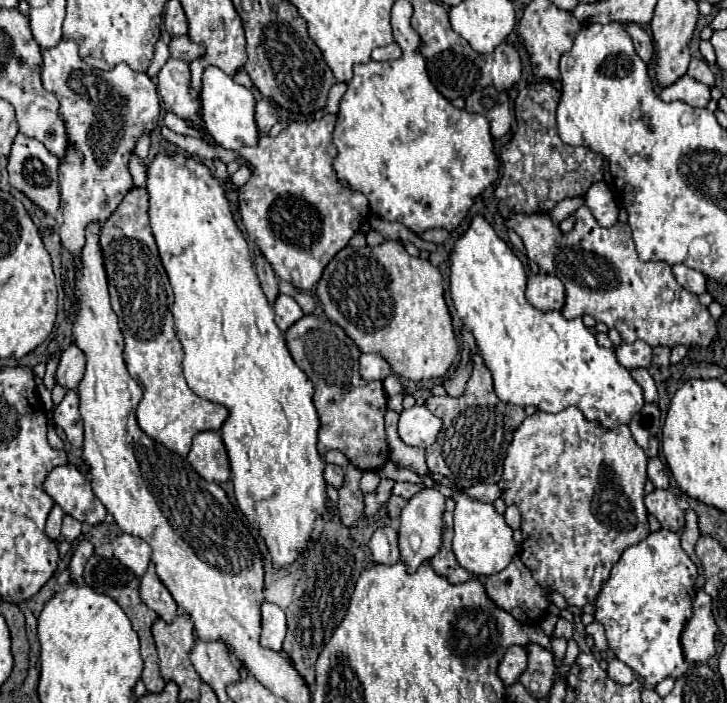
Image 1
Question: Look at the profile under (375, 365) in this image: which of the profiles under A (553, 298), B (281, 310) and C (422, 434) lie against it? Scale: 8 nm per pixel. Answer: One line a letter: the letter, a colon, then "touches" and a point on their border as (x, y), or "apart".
A: apart
B: apart
C: apart

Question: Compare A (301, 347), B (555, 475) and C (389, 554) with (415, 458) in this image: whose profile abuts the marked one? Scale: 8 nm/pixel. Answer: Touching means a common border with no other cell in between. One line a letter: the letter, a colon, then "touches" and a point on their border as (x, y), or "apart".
A: touches (385, 434)
B: apart
C: apart

